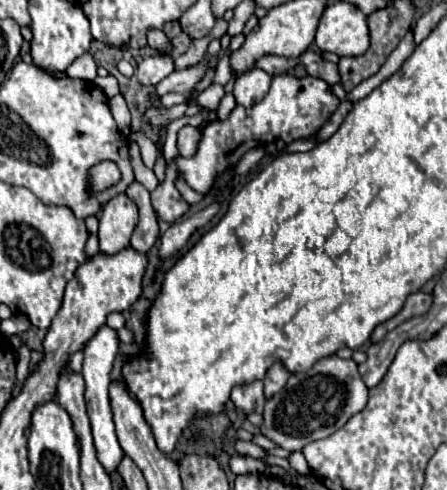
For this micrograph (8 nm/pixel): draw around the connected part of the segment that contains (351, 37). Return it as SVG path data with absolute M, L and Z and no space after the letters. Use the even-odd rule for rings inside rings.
M329 2L321 14L315 44L321 52L333 52L337 56L359 56L369 48L369 28L365 22L365 14L357 10L357 6L349 2Z

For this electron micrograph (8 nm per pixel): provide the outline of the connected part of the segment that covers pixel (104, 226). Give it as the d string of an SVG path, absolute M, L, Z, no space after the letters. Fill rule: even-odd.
M125 194L109 200L99 216L99 250L103 254L117 254L127 248L135 224L137 206Z

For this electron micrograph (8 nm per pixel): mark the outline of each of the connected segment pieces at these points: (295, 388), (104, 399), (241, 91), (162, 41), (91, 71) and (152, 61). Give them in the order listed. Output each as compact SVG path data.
M339 356L321 358L307 372L291 374L285 388L265 400L261 434L289 452L303 450L309 442L337 432L353 414L361 412L367 392L353 360L341 360Z
M103 326L83 348L85 360L83 360L83 372L81 372L83 378L85 378L85 402L87 402L87 412L89 412L89 418L91 418L97 458L99 458L99 462L105 466L105 470L109 474L117 470L117 464L123 458L123 450L121 450L119 440L115 436L113 414L111 414L111 404L109 404L109 372L111 372L111 364L115 360L117 348L119 348L117 330Z
M253 68L235 78L233 96L237 104L249 108L255 102L261 102L265 98L265 94L269 92L269 84L271 84L271 76L261 68Z
M149 28L147 30L147 44L155 50L161 50L161 52L171 52L169 48L169 40L167 36L161 32L161 30L155 30L155 28Z
M85 54L85 56L77 58L77 60L65 70L65 74L67 74L69 78L81 78L81 80L89 80L89 82L91 82L91 80L97 76L97 66L95 66L93 58L91 58L89 54Z
M157 54L143 58L137 66L137 78L145 86L153 86L153 82L159 82L161 78L169 76L175 70L175 62L171 54Z

